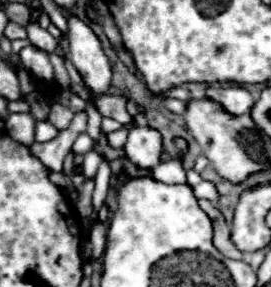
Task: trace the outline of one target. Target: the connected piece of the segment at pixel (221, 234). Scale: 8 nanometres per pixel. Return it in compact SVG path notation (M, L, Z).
M199 200L201 210L205 210L205 214L211 218L213 222L213 246L217 246L217 250L227 256L227 258L241 258L241 252L235 248L235 244L229 238L229 226L225 224L223 214L207 200Z

